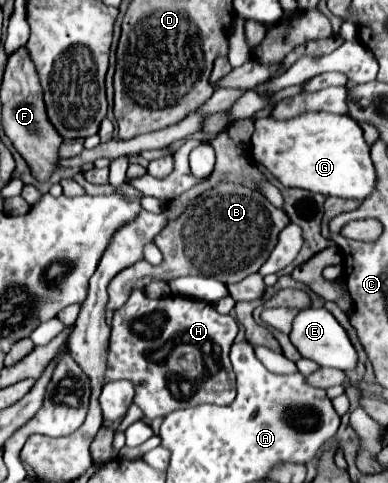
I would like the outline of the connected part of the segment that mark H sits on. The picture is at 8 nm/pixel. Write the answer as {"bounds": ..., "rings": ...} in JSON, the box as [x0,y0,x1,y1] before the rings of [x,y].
{"bounds":[105,290,237,418],"rings":[[[133,290],[129,300],[115,312],[109,340],[109,358],[105,380],[131,380],[135,384],[133,402],[143,410],[147,418],[163,418],[177,408],[189,408],[197,404],[231,404],[235,398],[235,378],[229,362],[229,348],[237,336],[237,324],[231,316],[219,314],[213,304],[165,296],[151,300],[143,290]]]}

